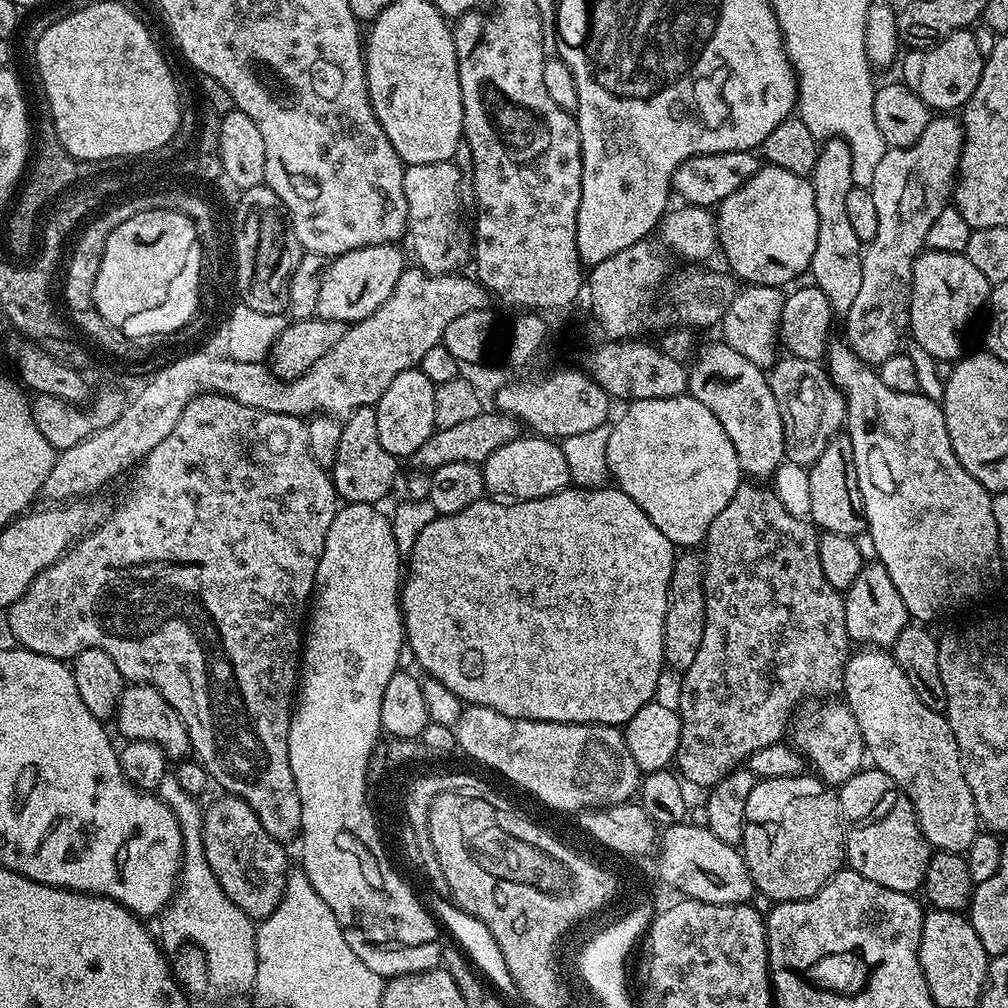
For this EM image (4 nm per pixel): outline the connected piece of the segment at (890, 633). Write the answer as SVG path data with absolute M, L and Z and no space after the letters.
M883 562L865 563L858 578L854 578L848 591L843 593L843 597L846 630L848 639L853 645L891 649L898 634L902 634L902 630L910 622L906 602L902 602L902 594L898 594L890 574L886 574L886 566Z

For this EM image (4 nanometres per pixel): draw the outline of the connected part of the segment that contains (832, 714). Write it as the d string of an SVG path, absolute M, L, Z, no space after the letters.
M824 698L801 707L791 721L790 740L796 751L810 765L811 771L823 780L825 785L844 784L855 772L865 767L866 745L862 730L858 730L858 722L847 704L839 699Z

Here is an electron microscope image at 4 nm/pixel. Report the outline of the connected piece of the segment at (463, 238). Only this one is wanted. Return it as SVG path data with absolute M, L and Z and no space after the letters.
M443 160L442 162L426 162L425 164L410 164L410 165L407 165L407 167L405 167L403 169L403 172L402 172L402 183L404 185L404 197L406 198L406 210L408 211L408 222L407 222L407 225L406 225L406 240L407 240L407 243L409 243L409 242L412 243L412 252L413 252L414 255L416 255L415 263L417 265L419 265L419 267L423 268L424 271L427 272L428 275L430 275L430 276L450 276L450 275L459 273L461 271L461 269L463 269L463 268L460 268L460 267L462 267L463 264L467 262L467 260L468 260L468 263L469 263L470 257L473 255L473 252L474 252L474 244L473 244L473 241L470 239L470 232L469 232L469 240L468 240L468 232L467 232L466 229L464 229L463 222L460 221L460 183L462 183L462 177L460 175L460 171L458 171L456 169L455 163L453 163L452 160Z

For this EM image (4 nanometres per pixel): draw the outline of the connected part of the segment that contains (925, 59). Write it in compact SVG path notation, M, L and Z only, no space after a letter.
M961 30L950 34L945 40L939 40L930 48L914 48L903 53L902 83L911 92L918 94L928 109L948 114L963 109L970 94L974 94L974 86L978 86L978 78L982 78L985 58L974 33L972 30Z

